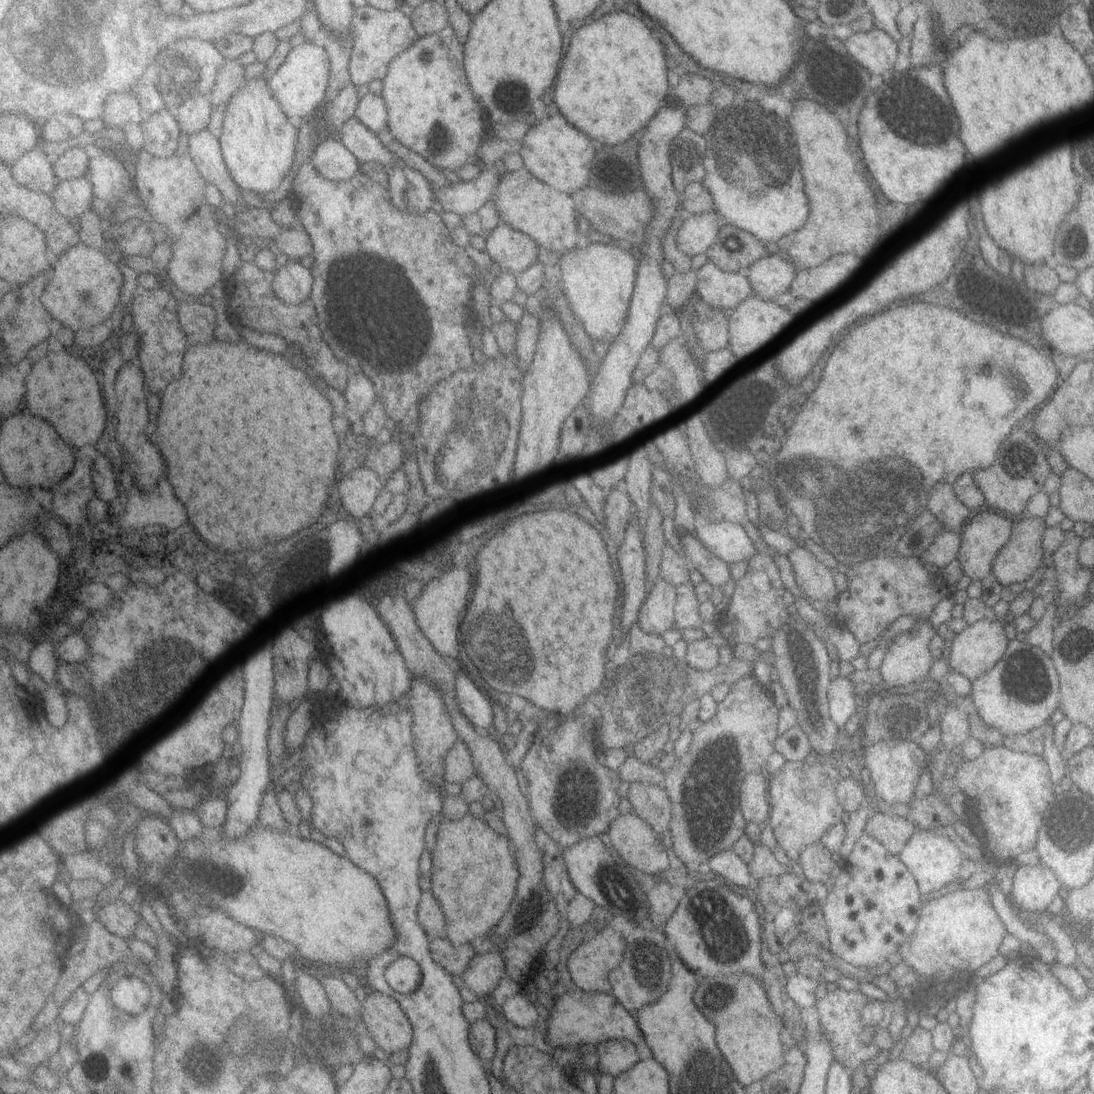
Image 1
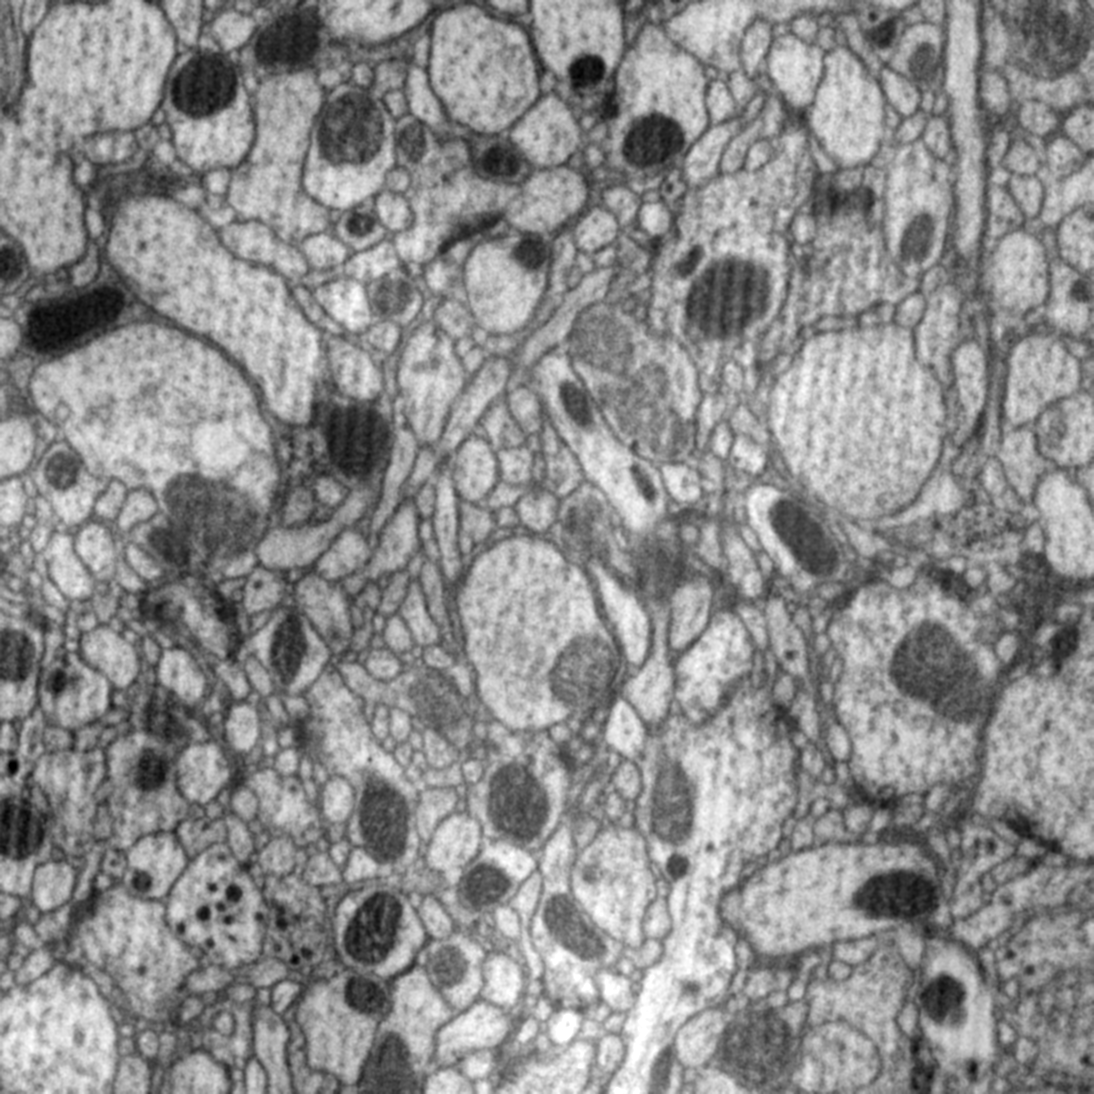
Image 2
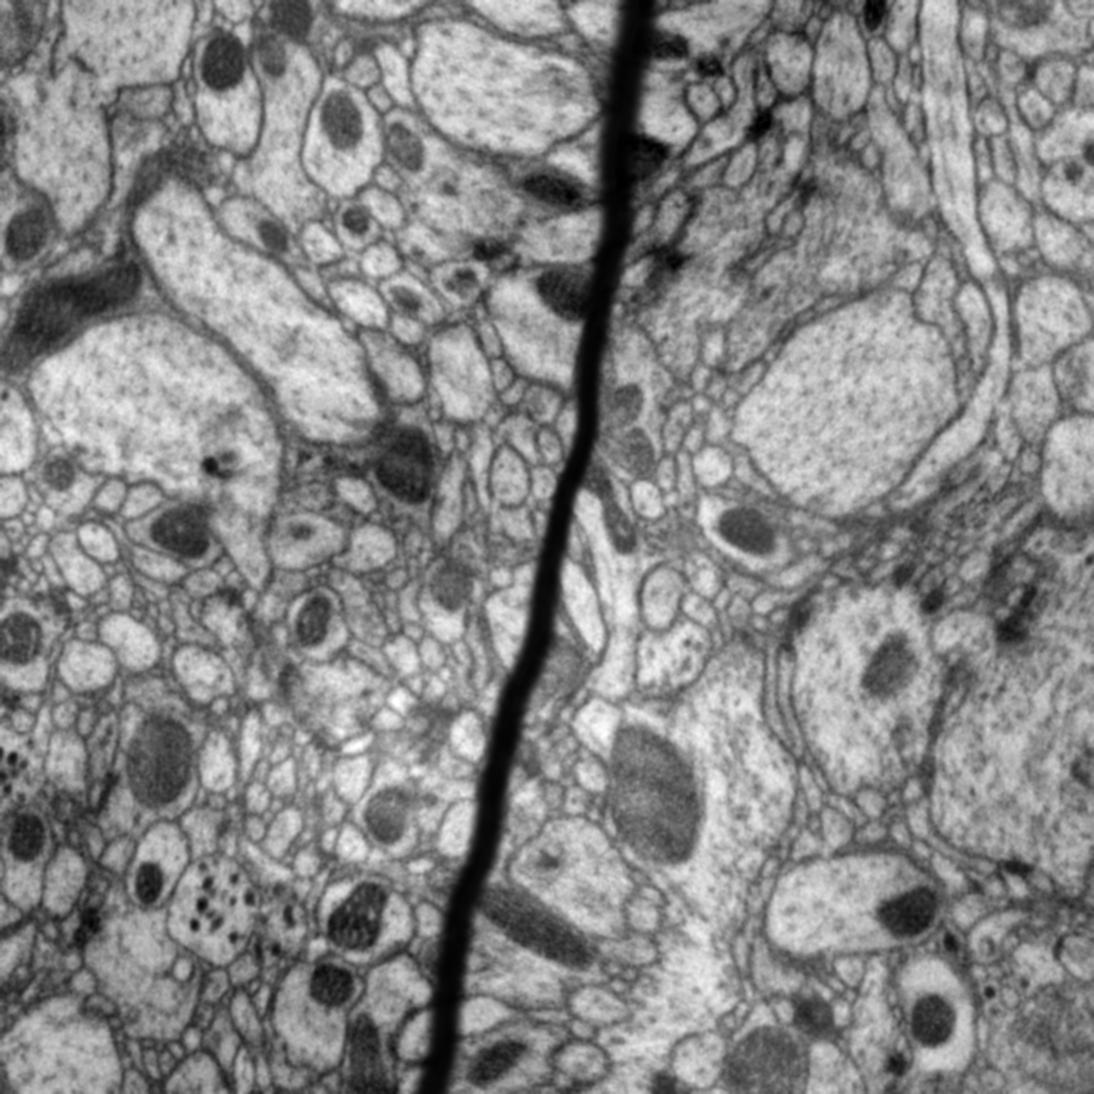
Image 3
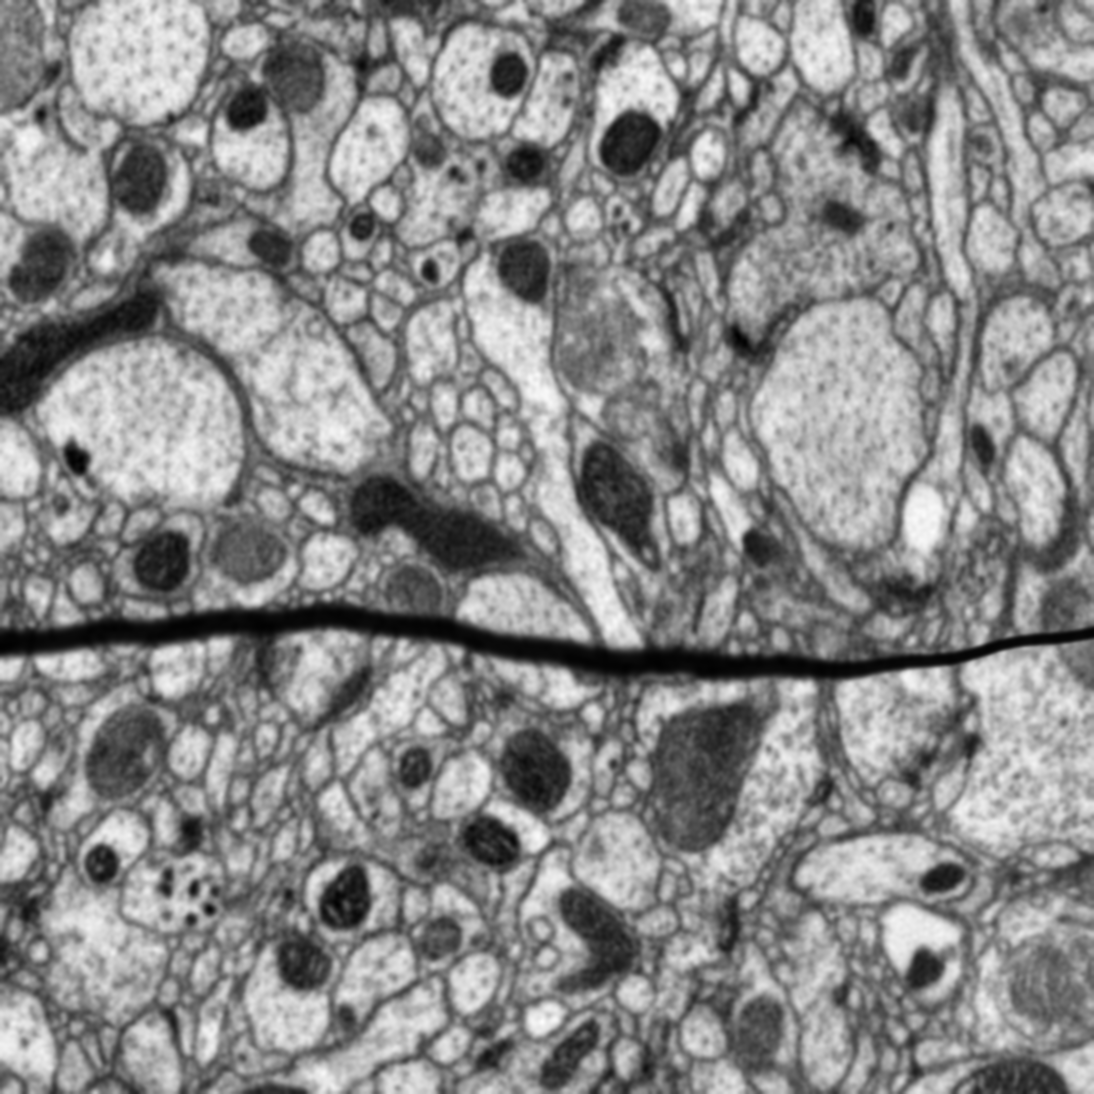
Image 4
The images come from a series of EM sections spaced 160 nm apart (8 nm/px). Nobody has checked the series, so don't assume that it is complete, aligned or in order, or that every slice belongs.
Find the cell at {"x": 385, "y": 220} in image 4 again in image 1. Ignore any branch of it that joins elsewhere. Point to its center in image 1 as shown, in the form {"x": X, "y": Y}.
{"x": 696, "y": 233}

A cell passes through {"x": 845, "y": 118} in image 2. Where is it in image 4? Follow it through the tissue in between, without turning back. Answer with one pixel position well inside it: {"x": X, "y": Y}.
{"x": 822, "y": 48}

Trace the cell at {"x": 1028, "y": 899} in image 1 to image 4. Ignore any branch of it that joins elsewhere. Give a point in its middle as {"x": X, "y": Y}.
{"x": 19, "y": 852}

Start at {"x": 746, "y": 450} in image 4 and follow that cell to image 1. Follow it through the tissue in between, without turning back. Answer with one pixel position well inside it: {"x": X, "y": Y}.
{"x": 356, "y": 492}

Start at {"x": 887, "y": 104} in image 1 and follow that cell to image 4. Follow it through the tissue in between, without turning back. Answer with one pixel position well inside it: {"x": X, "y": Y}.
{"x": 251, "y": 139}

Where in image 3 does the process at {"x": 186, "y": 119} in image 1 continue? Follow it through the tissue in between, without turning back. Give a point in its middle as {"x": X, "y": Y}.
{"x": 883, "y": 63}

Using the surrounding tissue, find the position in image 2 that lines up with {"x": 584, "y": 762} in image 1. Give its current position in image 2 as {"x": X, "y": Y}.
{"x": 502, "y": 774}

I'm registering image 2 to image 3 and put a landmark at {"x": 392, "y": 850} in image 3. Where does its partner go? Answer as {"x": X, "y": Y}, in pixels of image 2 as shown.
{"x": 396, "y": 860}

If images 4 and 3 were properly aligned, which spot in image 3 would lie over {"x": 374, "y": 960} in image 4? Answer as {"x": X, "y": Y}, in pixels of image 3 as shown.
{"x": 382, "y": 972}

